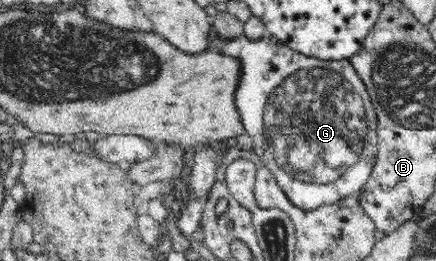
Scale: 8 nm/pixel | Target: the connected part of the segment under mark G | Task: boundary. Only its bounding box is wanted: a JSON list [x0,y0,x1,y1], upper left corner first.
[209,33,378,211]

